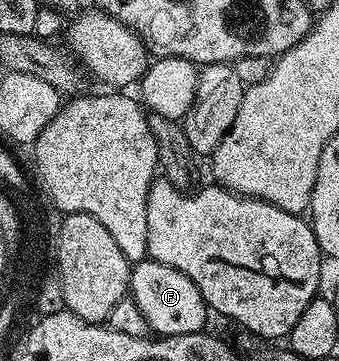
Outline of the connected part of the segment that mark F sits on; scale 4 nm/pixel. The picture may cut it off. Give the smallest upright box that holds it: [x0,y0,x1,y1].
[128,257,208,336]

